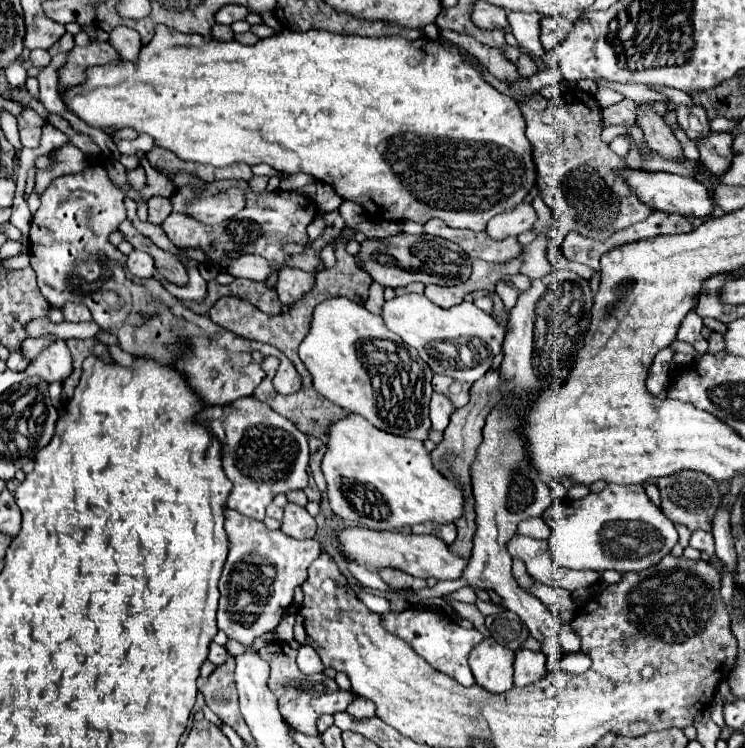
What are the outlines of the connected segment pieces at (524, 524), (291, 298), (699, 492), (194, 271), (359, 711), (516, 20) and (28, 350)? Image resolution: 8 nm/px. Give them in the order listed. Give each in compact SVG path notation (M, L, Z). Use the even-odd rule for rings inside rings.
M532 517L520 522L517 531L530 538L548 538L550 528L546 526L546 522L541 517Z
M282 268L278 272L278 298L282 304L290 306L292 302L296 302L302 294L306 294L314 284L314 276L310 272L304 272L300 268Z
M680 470L678 474L658 478L656 486L660 488L660 508L674 524L686 526L690 532L694 530L710 530L716 508L720 506L720 494L716 482L708 474L700 474L698 470Z
M188 268L190 282L182 288L170 288L174 296L188 302L204 302L206 300L206 280L200 276L198 268Z
M356 694L354 702L352 702L346 710L348 710L348 714L352 714L354 718L370 718L370 716L376 714L374 704L372 704L368 698L362 698L360 694Z
M508 12L510 28L516 36L516 40L522 44L522 48L530 50L532 56L542 58L544 46L540 42L538 34L538 22L542 22L542 14L524 14L524 12Z
M46 334L46 336L42 336L42 338L26 338L24 342L22 342L22 354L24 354L24 358L28 360L28 362L32 362L48 344L52 344L56 340L56 336L52 336L52 334Z

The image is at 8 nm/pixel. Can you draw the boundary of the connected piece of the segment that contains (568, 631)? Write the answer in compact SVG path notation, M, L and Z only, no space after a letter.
M570 624L562 626L562 630L558 634L558 642L560 642L564 654L576 654L576 652L580 652L580 640L574 634L574 630L570 628Z

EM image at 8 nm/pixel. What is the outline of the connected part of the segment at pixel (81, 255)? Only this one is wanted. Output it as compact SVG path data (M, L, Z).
M90 162L80 174L54 178L44 190L40 196L42 204L30 228L30 266L34 268L38 288L50 306L62 308L66 302L86 304L94 322L104 332L114 334L124 352L178 370L204 404L230 404L240 396L250 396L266 378L260 368L264 356L276 356L280 360L278 372L272 378L274 388L280 390L280 394L298 392L302 378L278 348L236 338L230 330L222 330L222 326L210 322L208 316L184 308L184 304L166 288L162 288L162 296L158 296L126 276L128 256L108 242L108 236L126 220L122 200L124 194L108 180L104 166L96 162Z

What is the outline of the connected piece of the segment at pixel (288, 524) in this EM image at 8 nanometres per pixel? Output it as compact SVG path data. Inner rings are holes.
M288 502L284 506L282 532L288 534L288 536L292 536L292 538L298 538L298 540L312 538L314 532L316 532L316 520L306 512L304 506Z

